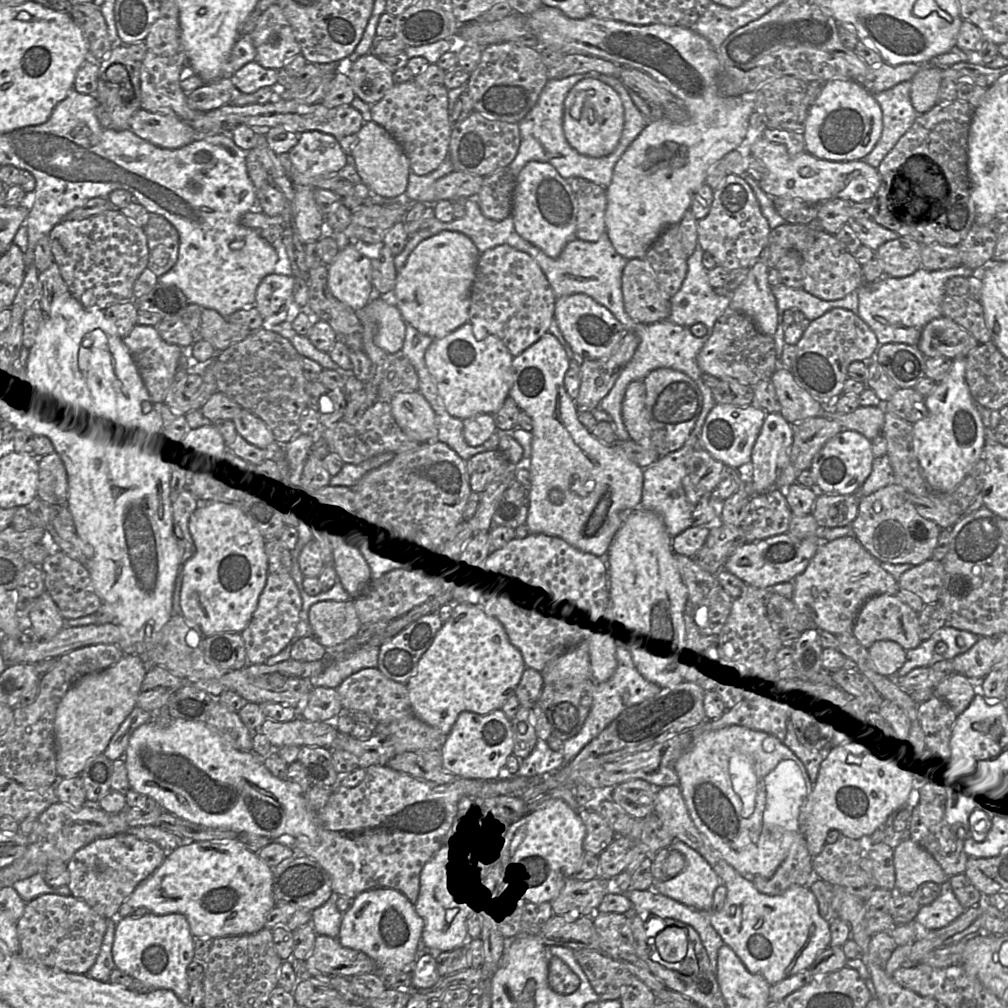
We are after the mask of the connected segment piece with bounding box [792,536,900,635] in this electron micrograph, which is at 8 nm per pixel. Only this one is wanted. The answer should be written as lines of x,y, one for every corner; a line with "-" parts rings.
844,536
829,542
822,542
806,569
793,580
792,601
800,612
807,615
817,630
834,635
851,634
856,615
871,596
894,594
900,589
893,576
879,566
873,557
853,536

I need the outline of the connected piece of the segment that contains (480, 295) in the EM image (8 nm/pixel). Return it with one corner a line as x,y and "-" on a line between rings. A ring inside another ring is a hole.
499,245
494,248
488,249
480,254
476,268
475,279
472,285
468,322
473,325
473,332
478,340
487,337
489,334
495,335
501,339
510,354
515,357
522,353
525,349
536,343
545,333
549,331
551,322
554,319
555,301
555,293
553,292
548,279
546,278
545,274
538,266
538,264
525,252
519,251
509,245

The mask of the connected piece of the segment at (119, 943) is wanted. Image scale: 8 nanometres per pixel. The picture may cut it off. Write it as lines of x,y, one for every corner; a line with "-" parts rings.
181,913
154,914
139,918
125,916
116,924
112,957
115,966
147,984
150,989
172,990
185,1002
189,980
187,966
194,956
194,935
189,922

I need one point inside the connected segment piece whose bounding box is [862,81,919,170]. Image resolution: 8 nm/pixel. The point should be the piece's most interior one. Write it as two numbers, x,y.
898,115

